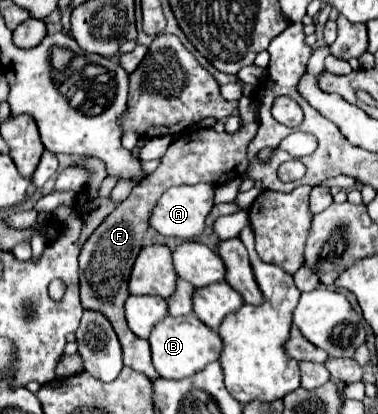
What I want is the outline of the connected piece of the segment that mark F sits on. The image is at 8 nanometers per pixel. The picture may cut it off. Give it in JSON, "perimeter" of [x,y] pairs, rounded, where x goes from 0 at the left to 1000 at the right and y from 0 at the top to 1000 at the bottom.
{"perimeter":[[[640,232],[635,237],[635,285],[640,309],[630,324],[598,324],[545,309],[513,309],[476,333],[466,333],[444,367],[429,377],[423,401],[413,415],[381,435],[381,444],[354,449],[344,473],[317,488],[296,517],[280,522],[280,531],[243,560],[243,570],[222,585],[212,609],[212,725],[222,749],[249,749],[275,758],[302,802],[312,807],[312,821],[323,831],[328,850],[328,879],[386,903],[392,913],[418,913],[418,899],[402,884],[397,870],[397,831],[376,816],[365,816],[328,773],[328,725],[344,715],[339,705],[339,667],[349,652],[349,638],[376,599],[376,575],[392,556],[392,522],[413,493],[413,483],[450,454],[476,444],[529,444],[550,440],[566,449],[582,449],[603,440],[608,430],[635,430],[646,420],[646,406],[656,401],[651,386],[651,353],[656,338],[667,338],[677,309],[683,309],[683,251],[667,237]]]}

